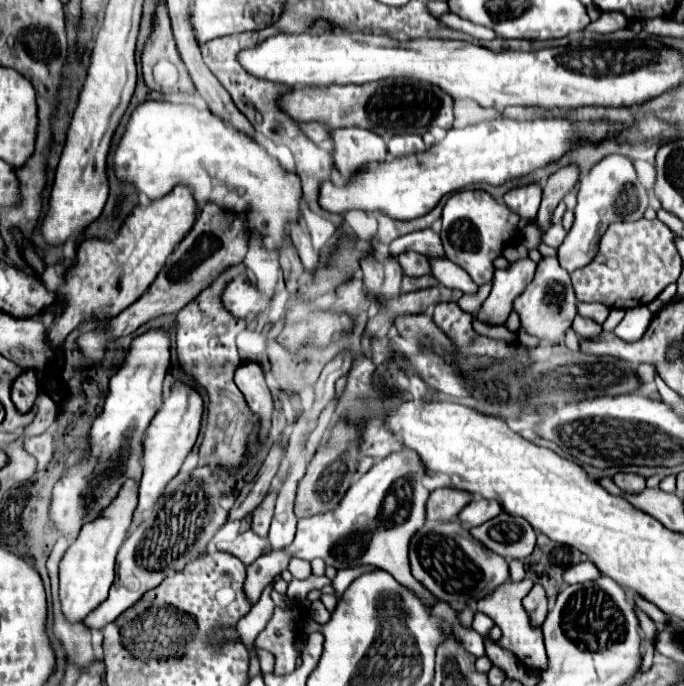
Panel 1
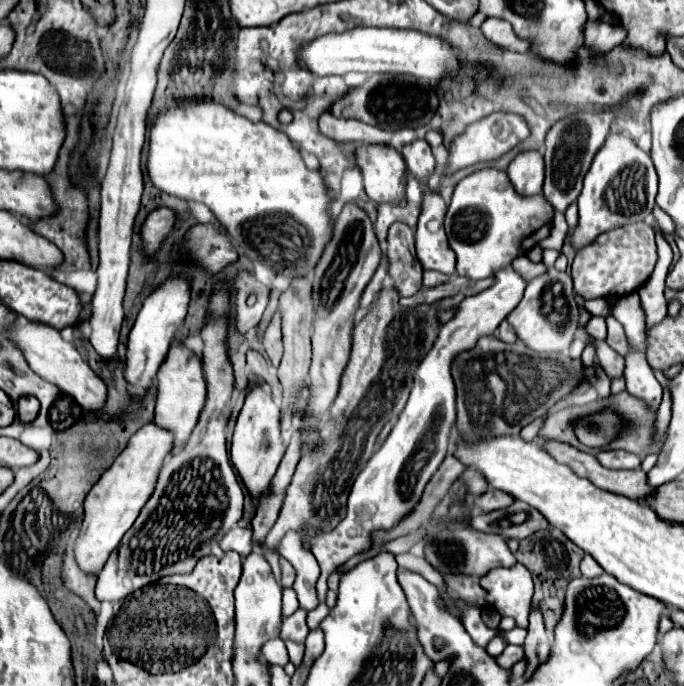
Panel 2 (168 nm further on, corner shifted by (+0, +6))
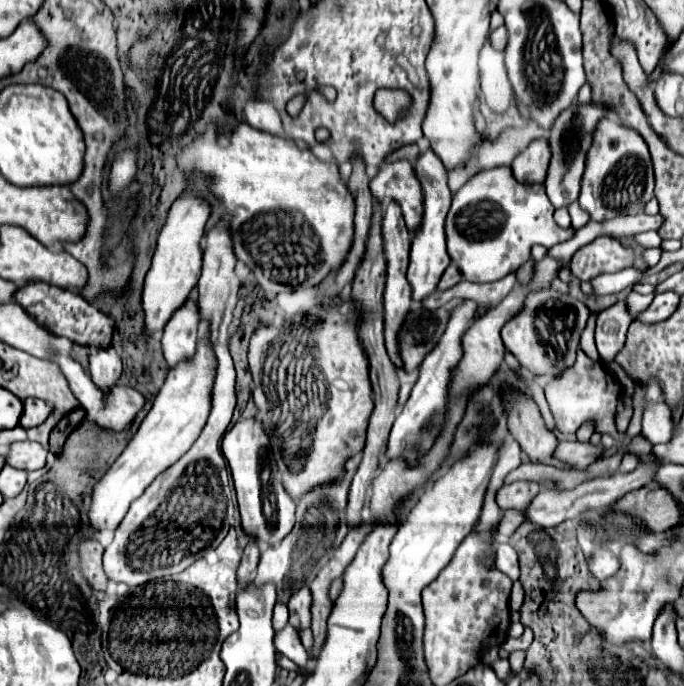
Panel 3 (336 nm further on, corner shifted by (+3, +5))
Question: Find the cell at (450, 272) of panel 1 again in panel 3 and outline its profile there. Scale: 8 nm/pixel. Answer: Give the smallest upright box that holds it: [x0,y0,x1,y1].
[407,149,451,301]

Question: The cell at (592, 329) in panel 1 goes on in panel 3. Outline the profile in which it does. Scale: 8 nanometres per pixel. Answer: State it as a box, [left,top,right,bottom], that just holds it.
[595,301,631,363]

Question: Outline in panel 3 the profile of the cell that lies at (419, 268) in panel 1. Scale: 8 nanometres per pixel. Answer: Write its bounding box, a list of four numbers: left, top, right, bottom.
[381,203,411,361]

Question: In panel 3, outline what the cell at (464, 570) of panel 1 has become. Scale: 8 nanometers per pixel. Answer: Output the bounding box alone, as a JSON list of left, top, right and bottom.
[497,543,519,581]

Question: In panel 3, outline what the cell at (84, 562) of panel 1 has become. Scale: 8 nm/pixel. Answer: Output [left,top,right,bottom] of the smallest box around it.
[89,343,213,533]

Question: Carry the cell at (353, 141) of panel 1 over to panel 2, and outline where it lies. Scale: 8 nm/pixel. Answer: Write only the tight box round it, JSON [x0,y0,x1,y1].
[356,146,408,204]

